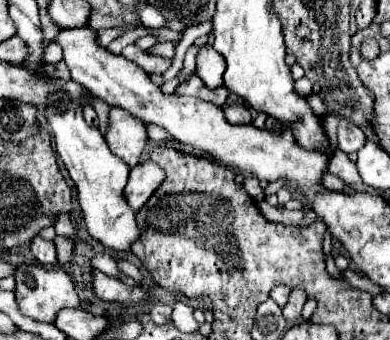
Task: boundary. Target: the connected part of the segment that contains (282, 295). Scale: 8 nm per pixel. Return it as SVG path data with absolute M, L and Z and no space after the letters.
M279 285L275 287L271 292L270 292L270 297L277 302L277 304L283 308L285 304L288 302L290 294L290 288L284 285Z

